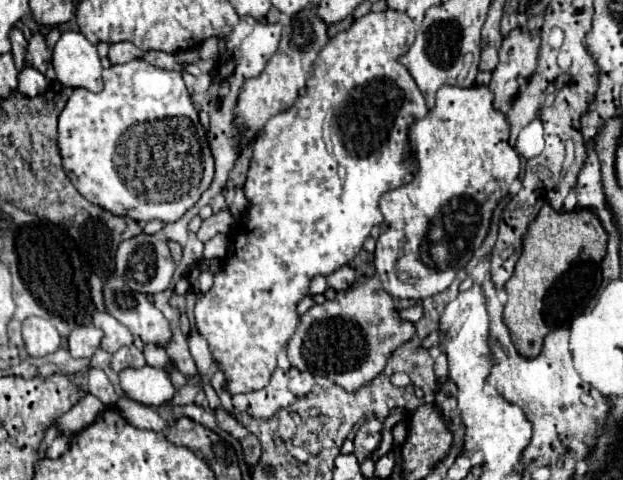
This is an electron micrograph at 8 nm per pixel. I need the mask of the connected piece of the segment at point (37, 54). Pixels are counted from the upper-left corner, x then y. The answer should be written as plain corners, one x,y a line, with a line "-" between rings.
33,34
33,38
27,44
27,64
37,68
39,72
45,72
51,62
51,50
45,44
43,34

